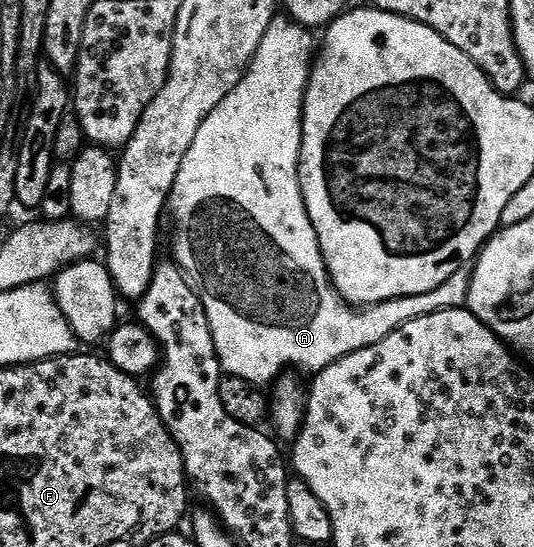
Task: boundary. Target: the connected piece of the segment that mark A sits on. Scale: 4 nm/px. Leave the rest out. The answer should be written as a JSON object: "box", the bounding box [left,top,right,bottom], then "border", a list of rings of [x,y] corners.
{"box":[168,16,471,388],"border":[[[276,16],[272,20],[272,24],[268,28],[268,32],[264,32],[264,40],[260,40],[260,48],[256,48],[254,58],[251,60],[245,76],[240,80],[240,84],[236,84],[236,88],[232,88],[232,92],[228,92],[228,96],[224,96],[224,100],[220,100],[218,107],[206,117],[204,124],[200,124],[200,132],[196,132],[196,140],[192,140],[192,148],[188,148],[184,162],[180,164],[180,172],[174,181],[168,203],[169,217],[174,217],[174,255],[172,258],[177,269],[183,272],[189,271],[190,254],[194,257],[195,264],[198,265],[198,274],[202,277],[200,297],[212,330],[212,340],[218,362],[226,374],[240,376],[240,380],[253,382],[259,388],[265,387],[265,382],[270,384],[283,377],[284,372],[289,371],[286,370],[289,366],[295,366],[298,370],[310,370],[309,372],[323,370],[336,360],[340,360],[360,348],[368,348],[372,344],[384,340],[384,336],[388,336],[393,330],[400,328],[406,322],[411,322],[414,318],[431,314],[437,310],[456,310],[465,307],[466,297],[470,291],[471,271],[463,268],[457,270],[452,276],[448,276],[448,280],[444,280],[444,284],[440,284],[440,288],[436,288],[432,292],[420,296],[393,298],[365,308],[355,308],[338,295],[338,289],[330,281],[330,274],[326,271],[326,262],[322,259],[318,237],[312,228],[312,220],[306,211],[306,205],[302,199],[302,189],[298,183],[298,154],[302,150],[302,97],[306,95],[306,85],[316,57],[316,46],[315,43],[314,46],[310,43],[310,34],[311,31],[307,27],[301,26],[299,22],[289,16]]]}

